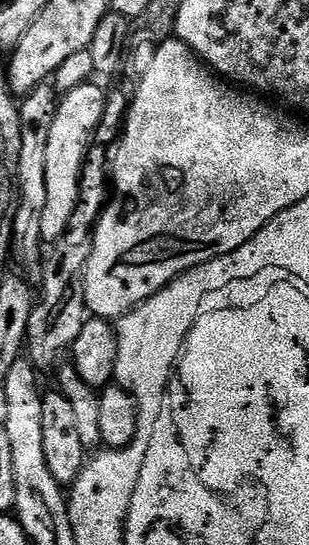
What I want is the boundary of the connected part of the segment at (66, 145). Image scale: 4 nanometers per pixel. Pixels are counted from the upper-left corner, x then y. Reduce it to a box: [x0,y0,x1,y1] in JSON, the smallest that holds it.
[40,81,107,240]

